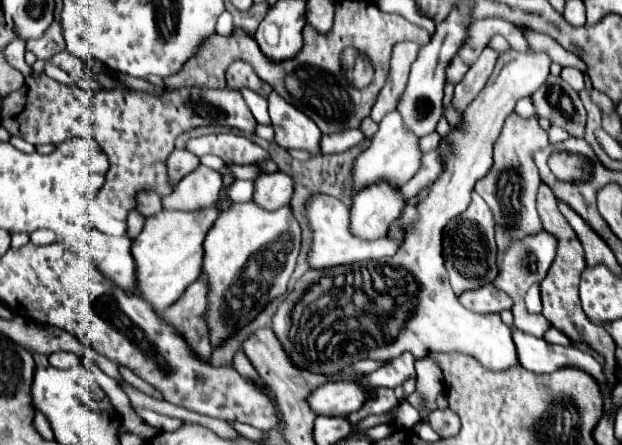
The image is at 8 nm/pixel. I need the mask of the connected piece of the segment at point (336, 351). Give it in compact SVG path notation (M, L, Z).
M507 50L499 56L497 66L487 82L487 86L479 92L479 96L467 106L463 118L463 128L453 130L449 136L441 140L441 148L451 148L451 156L447 158L447 168L441 178L433 184L427 198L421 200L417 206L419 222L409 230L403 246L393 258L383 260L367 260L355 262L347 266L333 266L333 268L311 268L307 270L295 284L293 292L279 304L273 316L273 332L283 344L287 356L297 368L307 368L309 372L333 376L335 372L349 370L357 360L391 360L401 356L403 352L411 352L417 360L431 354L431 352L463 352L475 356L485 368L489 370L505 370L517 364L517 352L511 338L511 328L507 328L499 314L475 314L459 304L455 298L449 276L445 270L443 260L443 228L449 220L461 216L467 206L471 204L471 192L475 182L487 176L493 164L493 144L501 134L505 116L509 116L519 98L531 96L535 88L539 88L549 76L551 58L547 54L539 54L535 50L517 52Z

